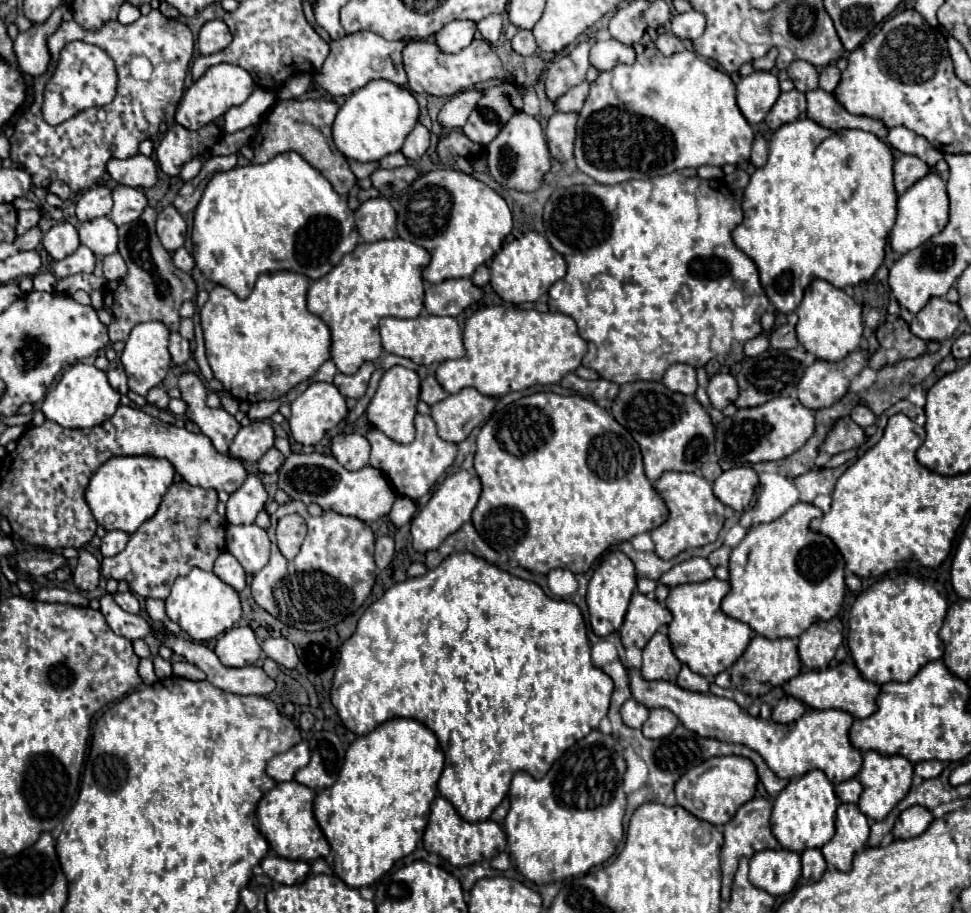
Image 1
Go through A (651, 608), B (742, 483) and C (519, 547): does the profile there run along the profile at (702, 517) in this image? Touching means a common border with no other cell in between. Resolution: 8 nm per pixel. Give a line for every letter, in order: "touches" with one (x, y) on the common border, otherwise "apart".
A: apart
B: touches (717, 497)
C: touches (664, 505)

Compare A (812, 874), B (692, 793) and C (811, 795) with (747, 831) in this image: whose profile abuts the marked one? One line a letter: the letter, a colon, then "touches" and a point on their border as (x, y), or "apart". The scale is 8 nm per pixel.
A: apart
B: touches (736, 810)
C: touches (770, 828)

